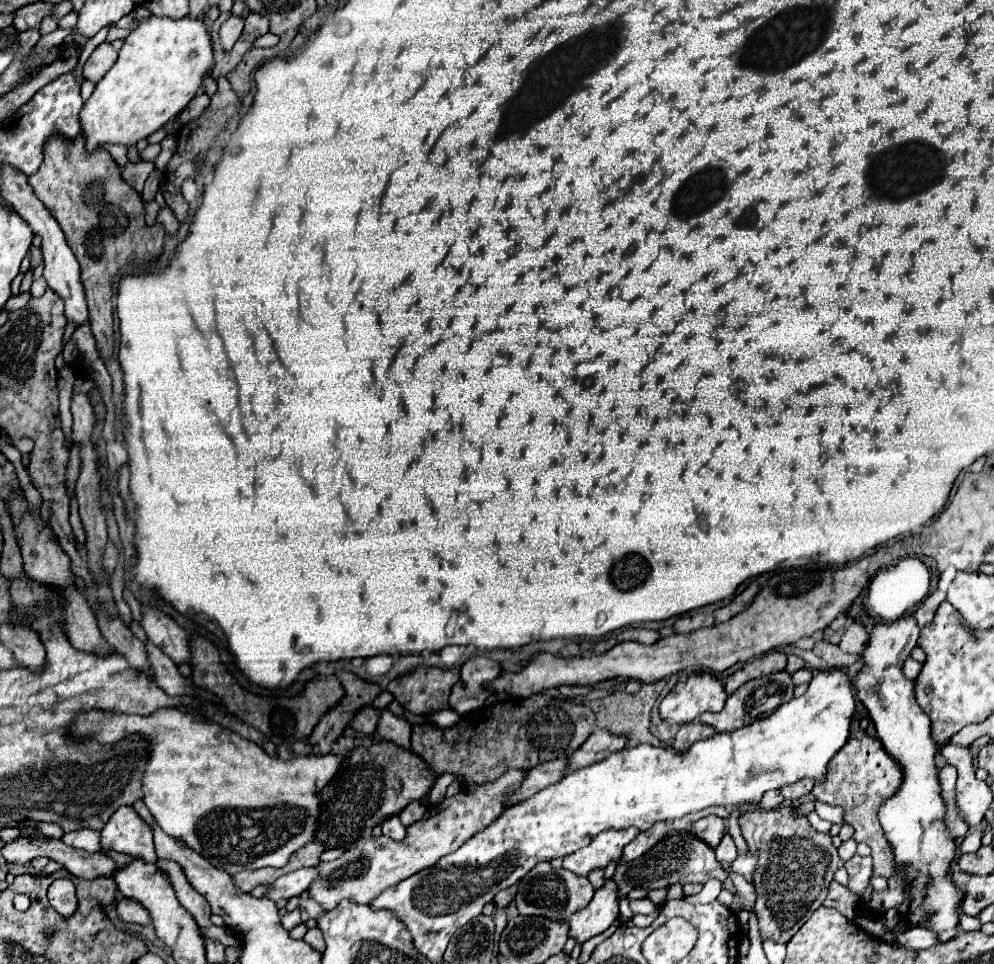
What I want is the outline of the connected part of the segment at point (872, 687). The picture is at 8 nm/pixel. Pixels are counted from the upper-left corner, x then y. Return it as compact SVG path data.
M914 616L900 618L896 622L880 622L872 628L868 644L862 652L862 670L854 680L856 694L866 706L876 734L882 740L884 748L896 758L904 770L904 782L898 792L888 798L878 812L880 824L886 832L890 846L894 848L896 862L906 868L902 876L892 876L888 880L888 890L874 892L870 902L864 906L872 914L884 914L888 908L898 906L900 914L908 920L914 920L912 906L916 908L916 922L910 926L924 926L938 932L940 942L948 942L956 936L958 926L958 904L962 892L952 884L948 876L948 866L956 854L954 838L950 838L944 826L944 802L940 796L936 752L938 746L930 738L930 720L916 704L914 682L904 678L902 664L910 656L912 648L918 642L920 628Z

